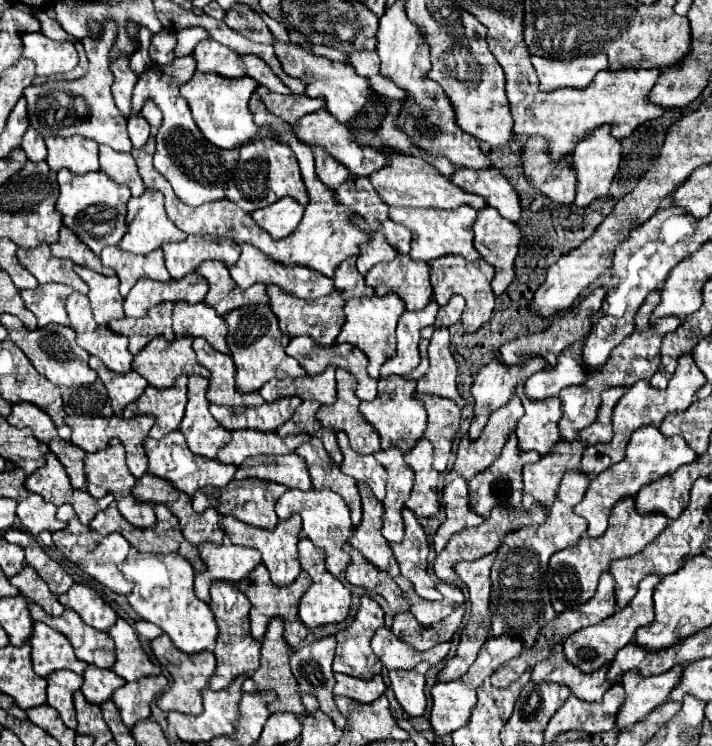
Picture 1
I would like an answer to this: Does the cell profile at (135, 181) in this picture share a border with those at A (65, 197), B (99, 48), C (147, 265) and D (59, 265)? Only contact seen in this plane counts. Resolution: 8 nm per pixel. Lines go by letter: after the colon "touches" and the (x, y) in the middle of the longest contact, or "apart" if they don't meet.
A: touches (116, 182)
B: touches (113, 149)
C: apart
D: apart

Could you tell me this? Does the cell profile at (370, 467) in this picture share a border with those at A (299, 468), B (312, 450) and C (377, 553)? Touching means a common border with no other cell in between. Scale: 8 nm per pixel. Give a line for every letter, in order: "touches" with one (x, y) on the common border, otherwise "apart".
A: apart
B: touches (347, 474)
C: touches (370, 490)

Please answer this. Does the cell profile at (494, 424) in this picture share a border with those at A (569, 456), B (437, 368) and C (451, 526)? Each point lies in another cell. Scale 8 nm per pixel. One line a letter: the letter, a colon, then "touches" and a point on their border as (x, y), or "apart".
A: apart
B: apart
C: touches (456, 477)

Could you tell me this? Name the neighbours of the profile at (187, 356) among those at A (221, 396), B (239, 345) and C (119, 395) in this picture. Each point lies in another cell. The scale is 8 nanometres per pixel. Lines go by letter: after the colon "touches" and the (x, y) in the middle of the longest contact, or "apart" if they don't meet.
A: touches (198, 361)
B: apart
C: touches (141, 376)

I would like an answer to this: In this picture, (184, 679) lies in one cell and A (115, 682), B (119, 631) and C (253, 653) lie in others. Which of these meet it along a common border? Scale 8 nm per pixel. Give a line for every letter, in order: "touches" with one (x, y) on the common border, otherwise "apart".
A: apart
B: touches (158, 665)
C: touches (214, 669)

